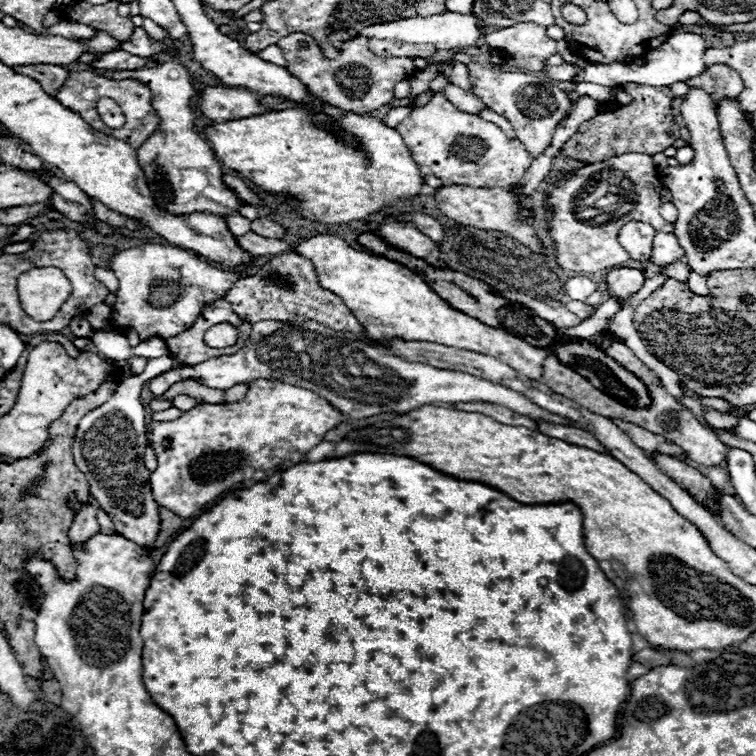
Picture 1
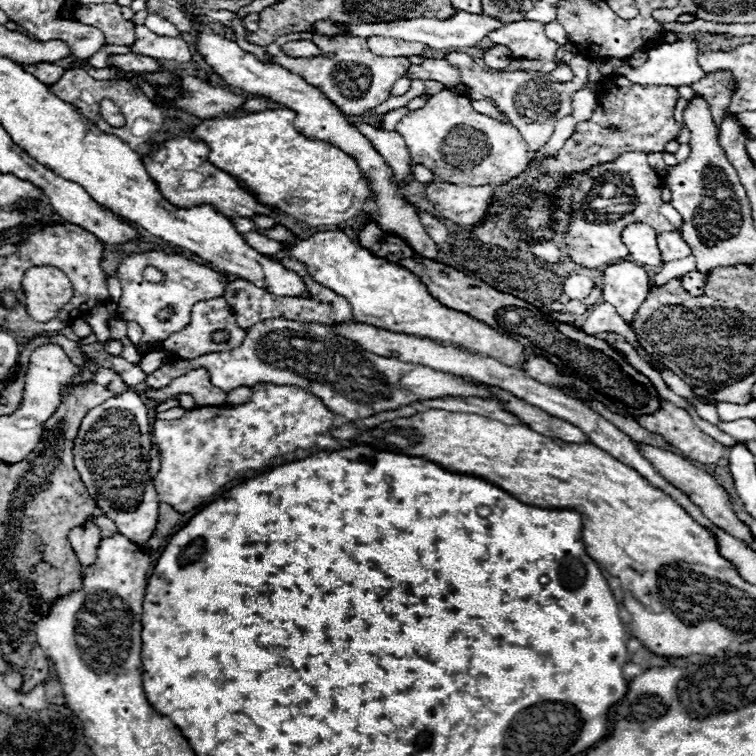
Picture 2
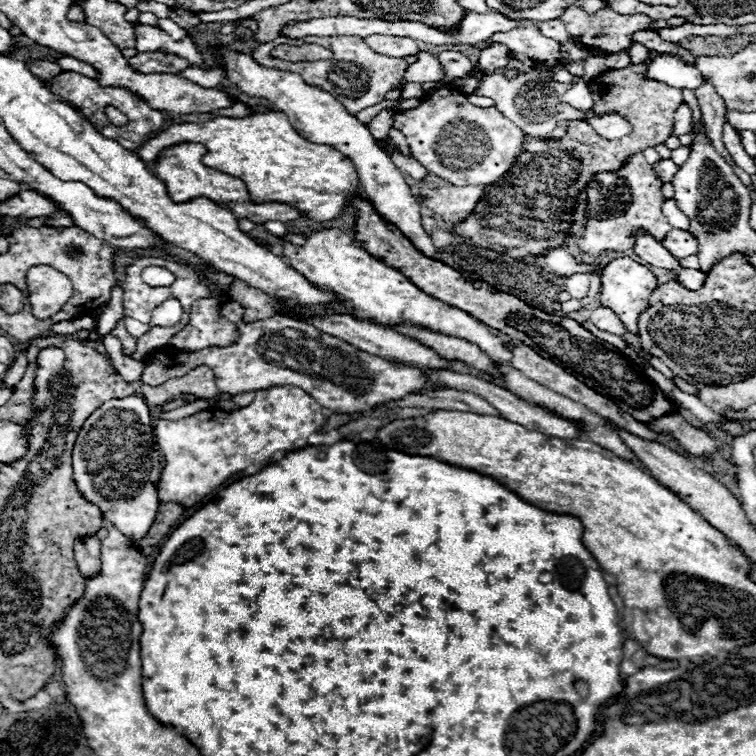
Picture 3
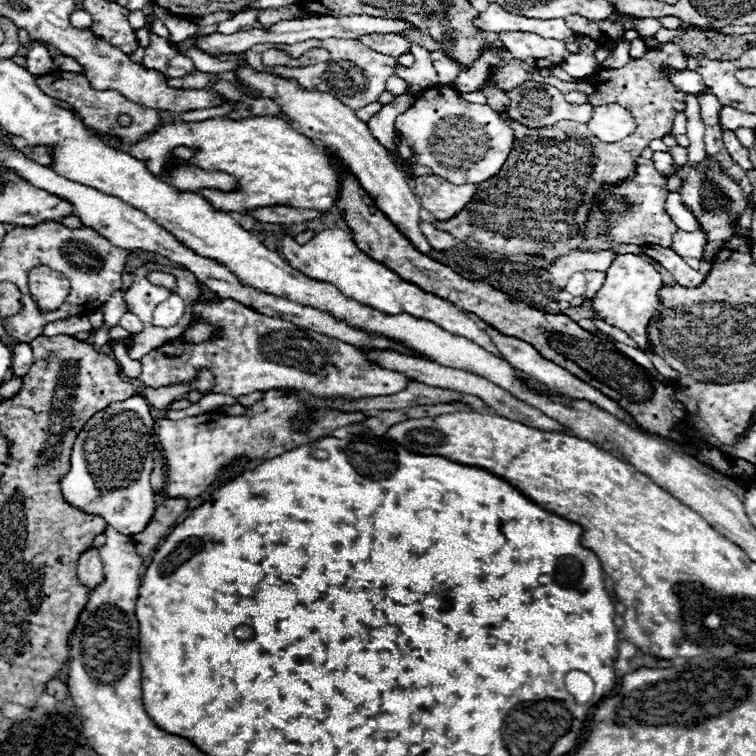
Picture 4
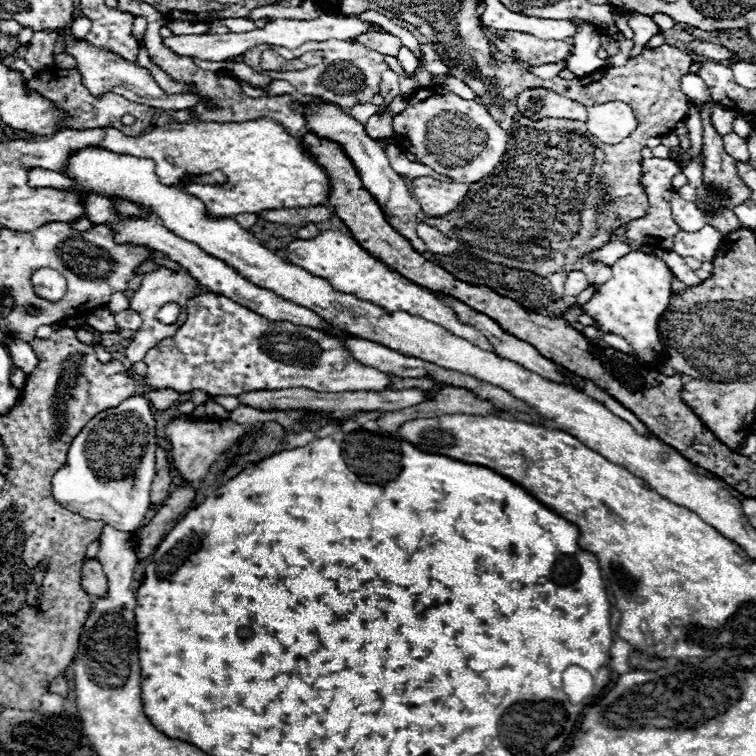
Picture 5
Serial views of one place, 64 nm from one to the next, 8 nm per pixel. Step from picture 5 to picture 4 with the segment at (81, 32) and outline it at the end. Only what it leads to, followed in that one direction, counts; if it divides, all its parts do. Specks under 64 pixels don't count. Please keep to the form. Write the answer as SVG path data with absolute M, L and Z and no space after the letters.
M78 8L78 10L74 10L74 12L70 14L70 22L72 22L74 28L90 28L90 26L92 26L90 14L84 12L82 8Z

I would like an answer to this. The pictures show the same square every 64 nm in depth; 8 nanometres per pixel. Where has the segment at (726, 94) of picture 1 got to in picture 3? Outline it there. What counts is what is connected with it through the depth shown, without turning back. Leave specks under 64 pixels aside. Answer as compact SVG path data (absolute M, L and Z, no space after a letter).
M704 82L704 86L696 88L694 92L696 92L696 98L702 108L702 118L704 118L706 130L708 130L710 144L724 156L724 160L728 160L728 164L732 164L732 158L728 156L728 152L722 144L722 126L724 126L724 112L726 112L724 100L716 94L716 90L712 88L710 82Z

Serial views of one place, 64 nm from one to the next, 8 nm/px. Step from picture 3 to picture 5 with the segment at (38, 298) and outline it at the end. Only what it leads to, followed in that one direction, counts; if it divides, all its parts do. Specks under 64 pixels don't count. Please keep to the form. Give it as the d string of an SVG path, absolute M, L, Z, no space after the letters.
M42 268L32 276L32 286L38 296L46 300L60 300L66 292L66 278L56 270Z

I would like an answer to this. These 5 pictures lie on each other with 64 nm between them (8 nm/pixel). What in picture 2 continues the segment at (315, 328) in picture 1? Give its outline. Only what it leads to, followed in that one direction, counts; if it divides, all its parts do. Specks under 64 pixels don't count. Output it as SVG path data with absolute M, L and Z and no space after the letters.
M272 318L254 324L246 330L244 342L234 350L204 354L196 360L180 360L178 356L170 356L156 372L146 376L146 386L162 388L174 378L184 376L200 366L208 368L212 384L224 392L232 392L242 386L252 388L266 382L296 384L298 388L320 396L330 412L336 412L350 420L368 418L376 412L410 406L416 400L440 398L448 394L488 398L488 392L484 388L464 382L460 376L424 368L422 364L406 364L396 358L376 356L358 344L332 334L330 328L322 324L294 322L286 318Z

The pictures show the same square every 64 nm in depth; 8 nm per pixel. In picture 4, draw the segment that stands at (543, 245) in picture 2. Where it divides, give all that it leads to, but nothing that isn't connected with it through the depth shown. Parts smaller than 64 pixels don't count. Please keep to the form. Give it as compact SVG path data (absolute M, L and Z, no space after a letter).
M600 250L600 252L572 252L564 258L560 258L552 268L551 281L556 290L563 290L568 278L578 270L608 270L612 260L616 258L614 250Z

